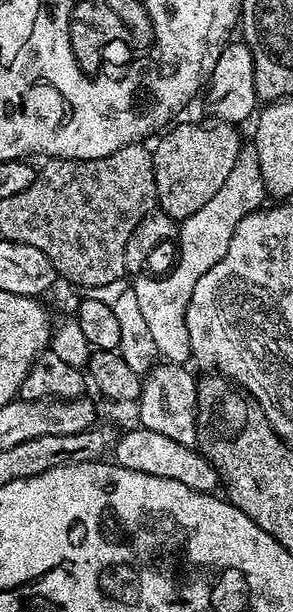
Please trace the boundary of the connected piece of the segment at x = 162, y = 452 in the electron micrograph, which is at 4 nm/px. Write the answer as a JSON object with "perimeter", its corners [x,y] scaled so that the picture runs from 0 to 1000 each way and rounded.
{"perimeter":[[[457,696],[444,706],[396,714],[379,735],[382,750],[433,768],[474,768],[474,775],[502,775],[529,781],[584,781],[584,788],[625,788],[625,794],[652,794],[652,801],[727,807],[744,802],[747,779],[741,770],[717,761],[710,752],[662,730],[625,729],[625,722],[597,722],[532,703],[502,703]]]}

